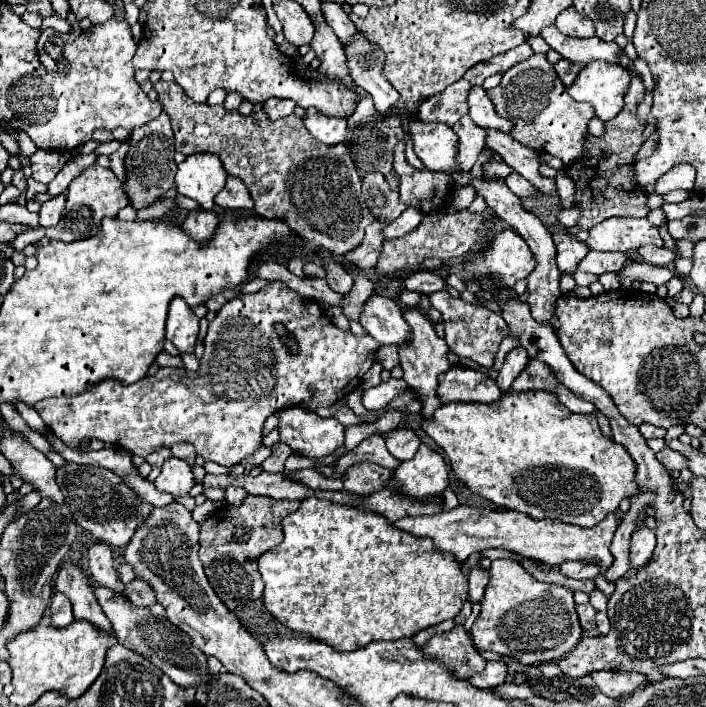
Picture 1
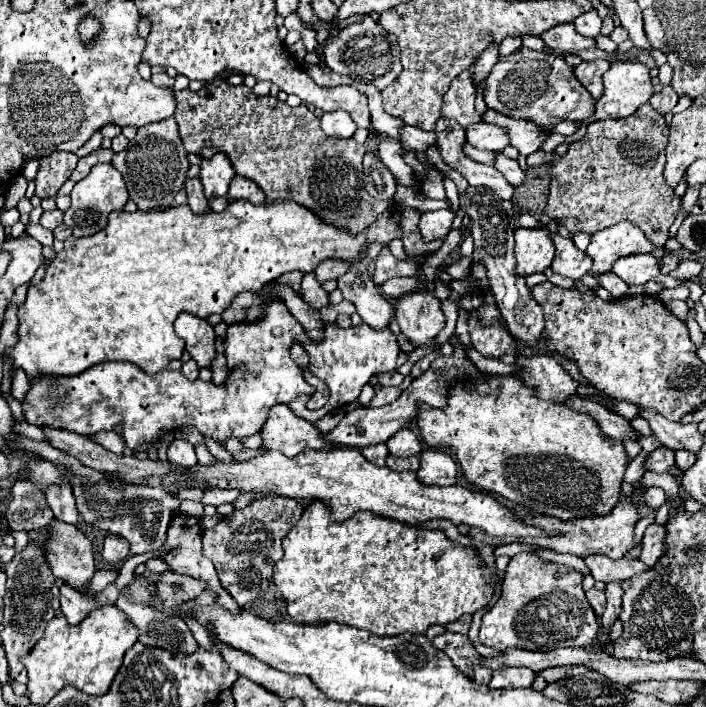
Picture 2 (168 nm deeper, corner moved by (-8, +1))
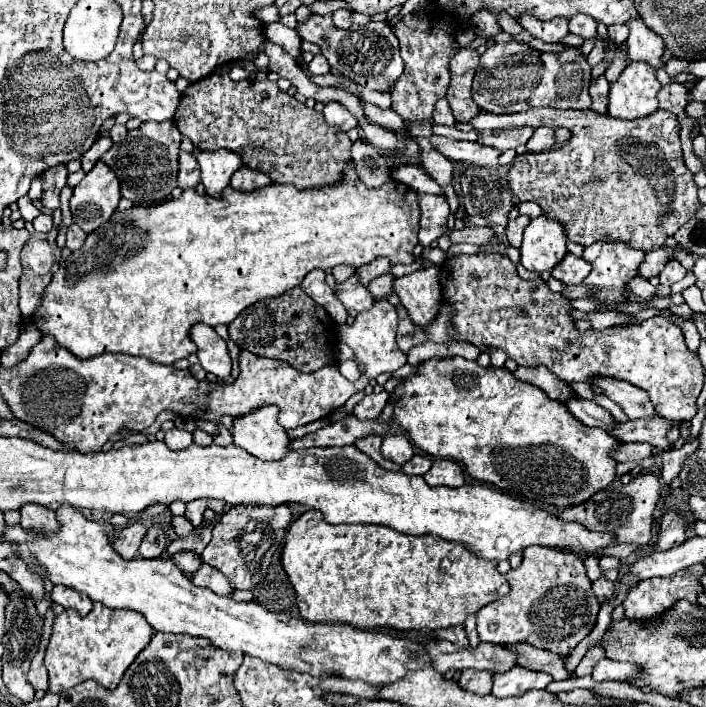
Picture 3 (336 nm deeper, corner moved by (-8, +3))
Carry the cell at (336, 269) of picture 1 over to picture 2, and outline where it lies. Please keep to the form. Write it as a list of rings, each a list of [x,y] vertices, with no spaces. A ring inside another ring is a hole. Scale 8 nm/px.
[[[378,242],[369,244],[367,256],[361,266],[351,268],[337,280],[339,290],[343,292],[345,300],[351,300],[357,308],[357,314],[375,330],[389,328],[391,320],[395,318],[395,304],[383,294],[381,286],[373,284],[367,274],[367,264],[375,261],[383,245]]]

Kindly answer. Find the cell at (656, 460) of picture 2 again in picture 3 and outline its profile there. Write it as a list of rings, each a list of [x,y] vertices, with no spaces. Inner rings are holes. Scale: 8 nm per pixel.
[[[619,442],[619,448],[611,452],[611,458],[615,458],[617,462],[639,462],[643,458],[649,458],[651,450],[653,446],[647,446],[645,442],[637,442],[637,444]]]

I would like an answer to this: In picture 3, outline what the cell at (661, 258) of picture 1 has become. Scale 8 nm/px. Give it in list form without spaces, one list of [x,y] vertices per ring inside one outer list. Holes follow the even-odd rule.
[[[671,260],[667,266],[665,266],[665,270],[663,270],[663,274],[659,274],[659,278],[661,278],[661,284],[665,284],[665,286],[671,286],[673,282],[679,282],[679,280],[683,280],[687,276],[687,270],[677,262],[677,260]]]

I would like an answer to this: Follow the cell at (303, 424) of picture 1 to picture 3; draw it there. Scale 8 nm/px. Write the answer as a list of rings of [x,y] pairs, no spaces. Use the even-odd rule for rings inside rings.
[[[261,406],[233,418],[233,444],[261,460],[279,460],[289,452],[289,436],[277,424],[277,406]]]

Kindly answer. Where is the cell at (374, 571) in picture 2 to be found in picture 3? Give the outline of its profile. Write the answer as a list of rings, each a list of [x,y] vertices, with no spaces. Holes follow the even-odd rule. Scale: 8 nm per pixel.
[[[307,510],[301,518],[297,518],[289,526],[281,562],[283,562],[283,568],[285,568],[285,572],[289,576],[289,582],[293,584],[293,588],[297,592],[299,612],[307,622],[349,624],[353,628],[363,628],[363,630],[389,628],[389,626],[397,628],[397,630],[439,630],[439,628],[457,626],[457,624],[463,624],[469,614],[479,612],[483,606],[495,602],[497,598],[509,594],[509,590],[511,590],[507,578],[497,572],[497,564],[495,562],[487,562],[483,558],[475,558],[475,554],[471,554],[469,550],[463,550],[463,546],[451,546],[451,542],[443,542],[443,538],[431,538],[429,534],[427,534],[427,538],[407,538],[407,534],[399,534],[399,532],[387,528],[387,526],[371,526],[371,524],[341,524],[341,526],[333,526],[333,524],[327,524],[323,520],[319,510]]]

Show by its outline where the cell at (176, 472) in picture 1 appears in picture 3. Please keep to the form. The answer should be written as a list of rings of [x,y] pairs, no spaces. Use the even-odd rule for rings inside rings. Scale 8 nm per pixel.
[[[171,428],[165,432],[165,444],[171,450],[183,450],[187,446],[193,444],[193,436],[187,430],[179,430],[179,428]]]

